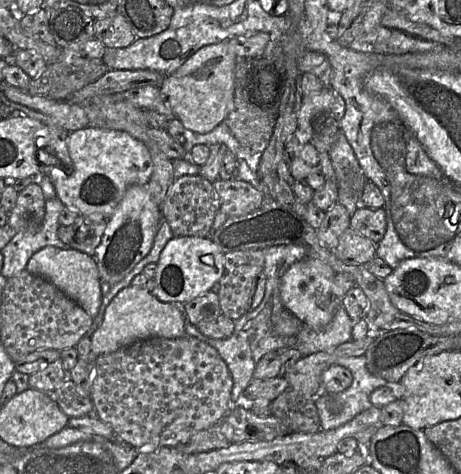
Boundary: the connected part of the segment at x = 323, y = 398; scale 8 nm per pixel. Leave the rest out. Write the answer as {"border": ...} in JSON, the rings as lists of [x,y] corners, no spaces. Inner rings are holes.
{"border":[[[364,355],[358,357],[338,357],[336,365],[349,369],[353,375],[352,384],[341,393],[329,395],[320,392],[314,397],[314,402],[318,410],[321,428],[324,431],[335,429],[356,415],[373,406],[370,395],[380,387],[391,387],[383,378],[374,376],[366,367]]]}

